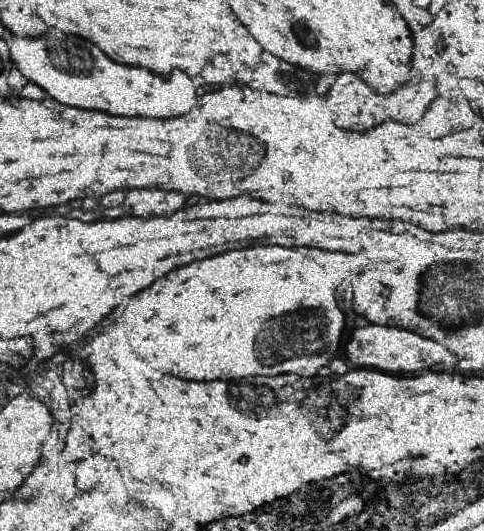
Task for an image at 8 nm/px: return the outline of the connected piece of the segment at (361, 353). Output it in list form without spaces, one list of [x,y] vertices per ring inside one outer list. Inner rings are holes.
[[[378,324],[360,326],[354,330],[354,336],[348,344],[348,358],[352,364],[376,368],[388,374],[422,372],[422,370],[428,370],[432,364],[442,362],[442,356],[444,356],[444,350],[436,342],[394,326],[378,326]]]

